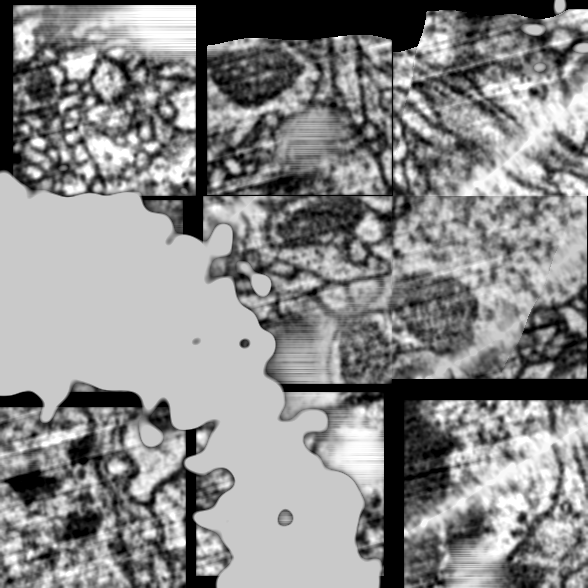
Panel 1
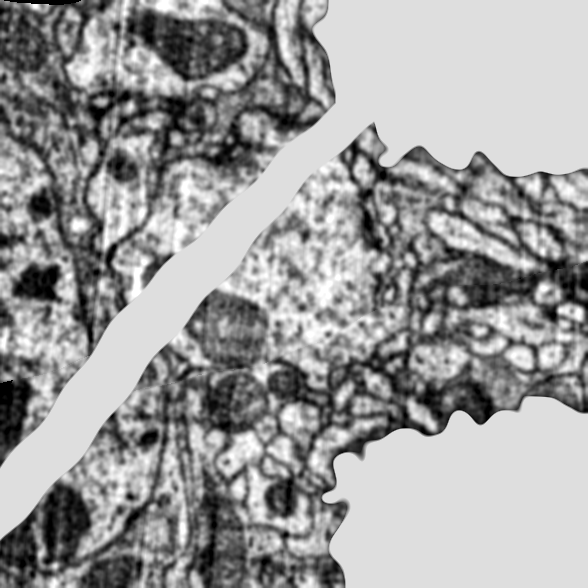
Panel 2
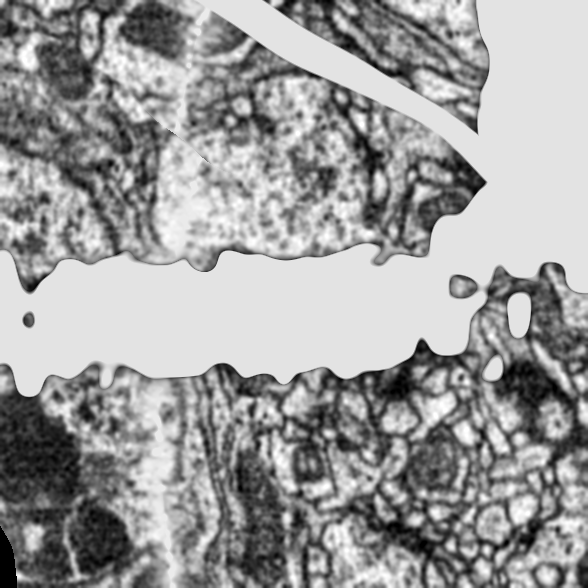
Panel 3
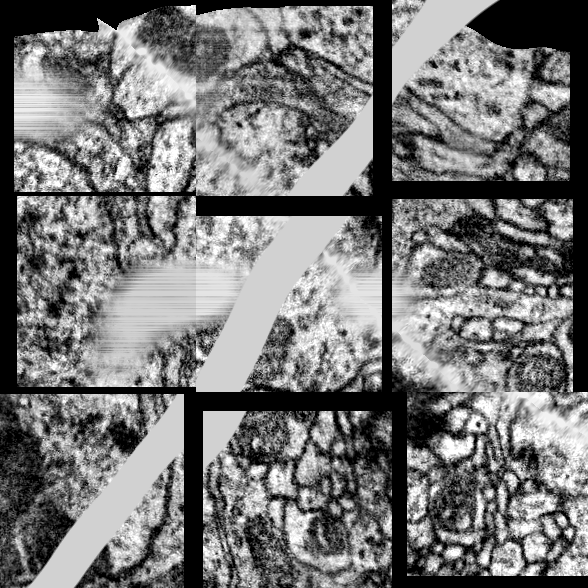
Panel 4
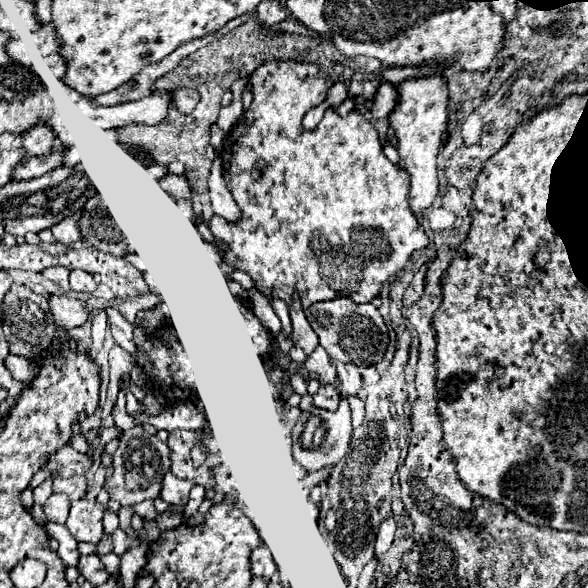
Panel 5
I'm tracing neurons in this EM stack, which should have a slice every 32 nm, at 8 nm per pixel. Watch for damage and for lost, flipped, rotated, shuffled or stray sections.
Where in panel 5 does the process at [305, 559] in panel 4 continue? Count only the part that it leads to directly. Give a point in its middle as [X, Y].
[318, 438]

